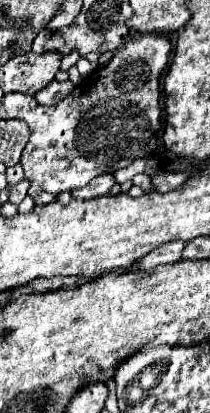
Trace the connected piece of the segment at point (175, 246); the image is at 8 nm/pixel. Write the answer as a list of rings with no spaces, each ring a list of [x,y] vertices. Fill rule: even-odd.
[[[174,241],[170,245],[162,245],[158,247],[156,251],[150,251],[140,263],[138,263],[138,269],[152,269],[156,265],[164,265],[164,263],[176,263],[178,261],[178,255],[182,253],[182,243],[180,241]]]

